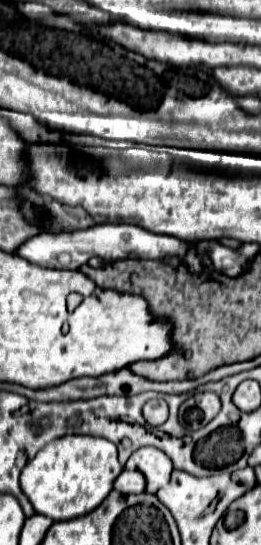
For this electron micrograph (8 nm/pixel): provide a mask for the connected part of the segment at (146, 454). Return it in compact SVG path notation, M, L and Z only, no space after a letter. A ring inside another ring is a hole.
M142 447L134 451L126 463L126 469L136 469L146 477L146 491L156 493L162 485L170 481L172 461L166 453L154 447Z

